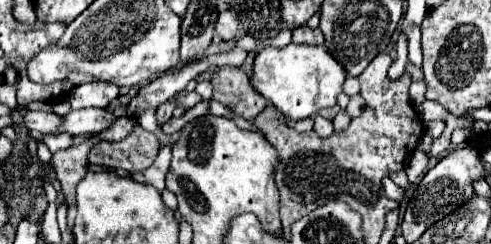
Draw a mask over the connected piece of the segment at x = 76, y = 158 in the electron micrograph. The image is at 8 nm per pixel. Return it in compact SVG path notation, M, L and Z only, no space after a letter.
M77 144L69 150L59 150L51 158L51 166L57 172L67 206L75 204L75 186L87 174L87 154L95 144Z

